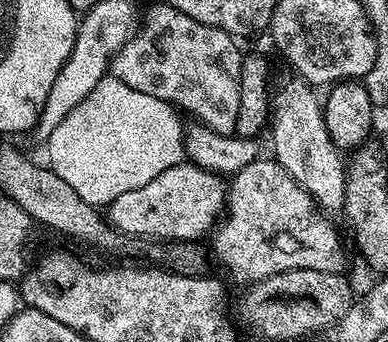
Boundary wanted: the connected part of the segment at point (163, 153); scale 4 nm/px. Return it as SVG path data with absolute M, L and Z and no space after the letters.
M105 75L98 87L54 127L54 131L46 138L50 168L55 171L78 195L89 199L107 198L122 191L134 191L134 187L142 187L154 179L162 171L181 164L184 152L185 128L180 127L181 114L167 101L154 95L142 95L142 91L134 91L134 87L126 87L117 77Z

